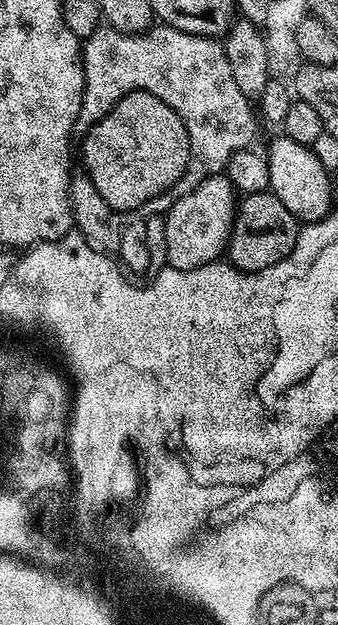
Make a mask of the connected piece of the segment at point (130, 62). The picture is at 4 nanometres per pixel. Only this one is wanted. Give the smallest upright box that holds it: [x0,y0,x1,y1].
[78,24,259,218]

